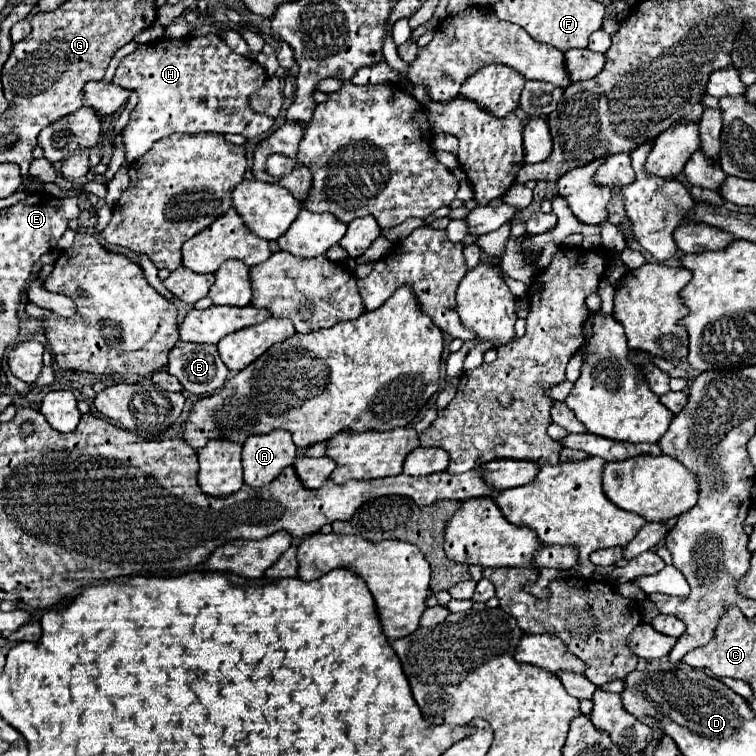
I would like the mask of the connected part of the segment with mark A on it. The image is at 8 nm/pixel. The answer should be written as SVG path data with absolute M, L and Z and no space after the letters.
M283 429L267 435L251 435L243 445L245 483L249 487L271 483L285 467L293 465L295 449L291 433Z

